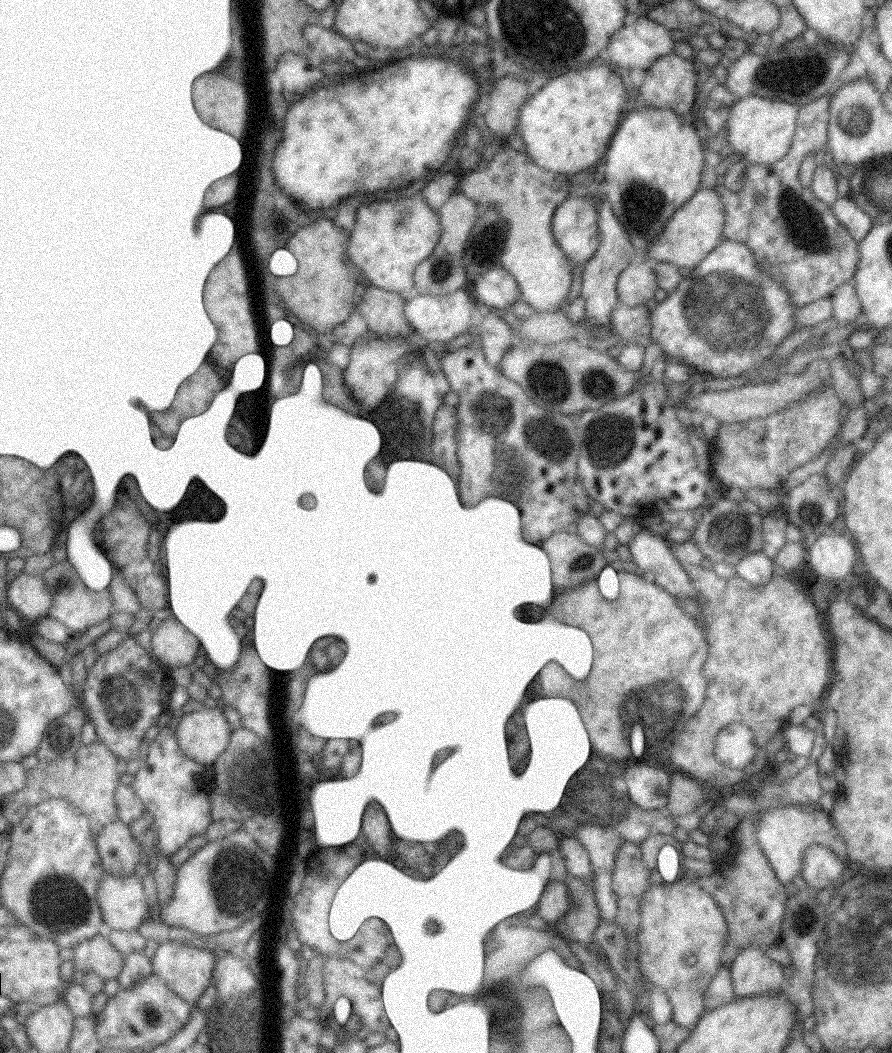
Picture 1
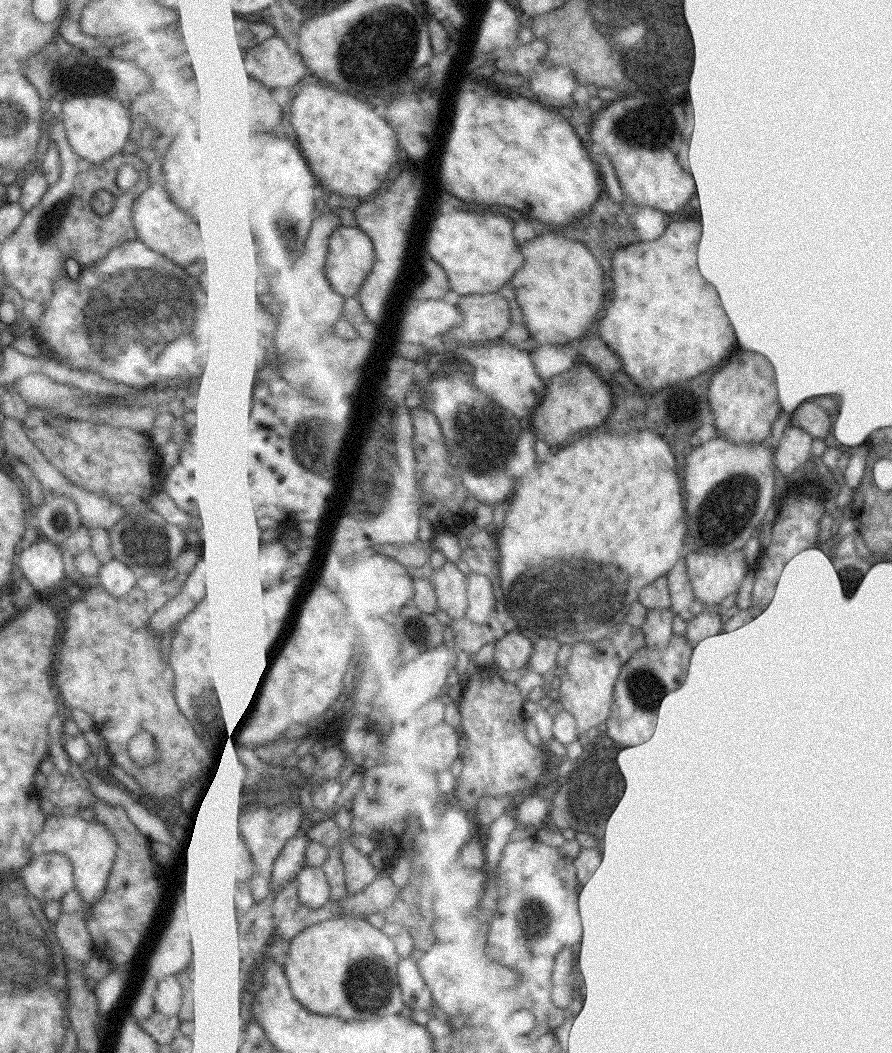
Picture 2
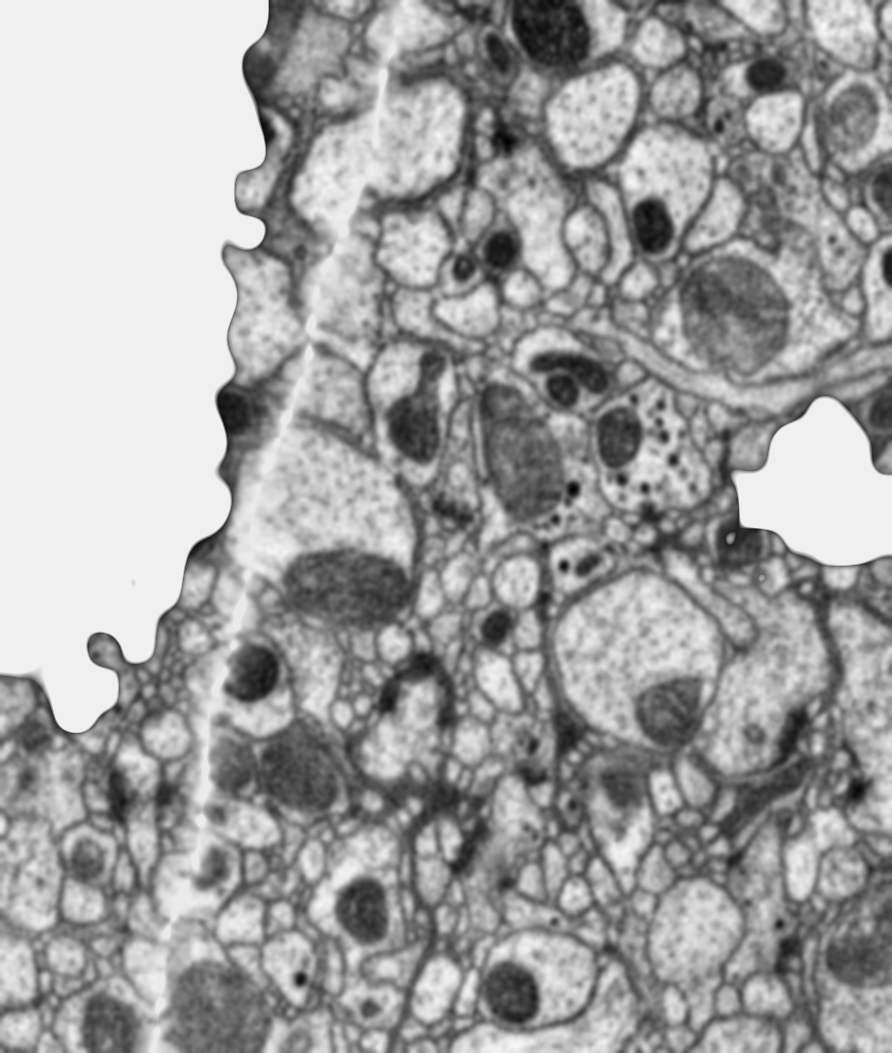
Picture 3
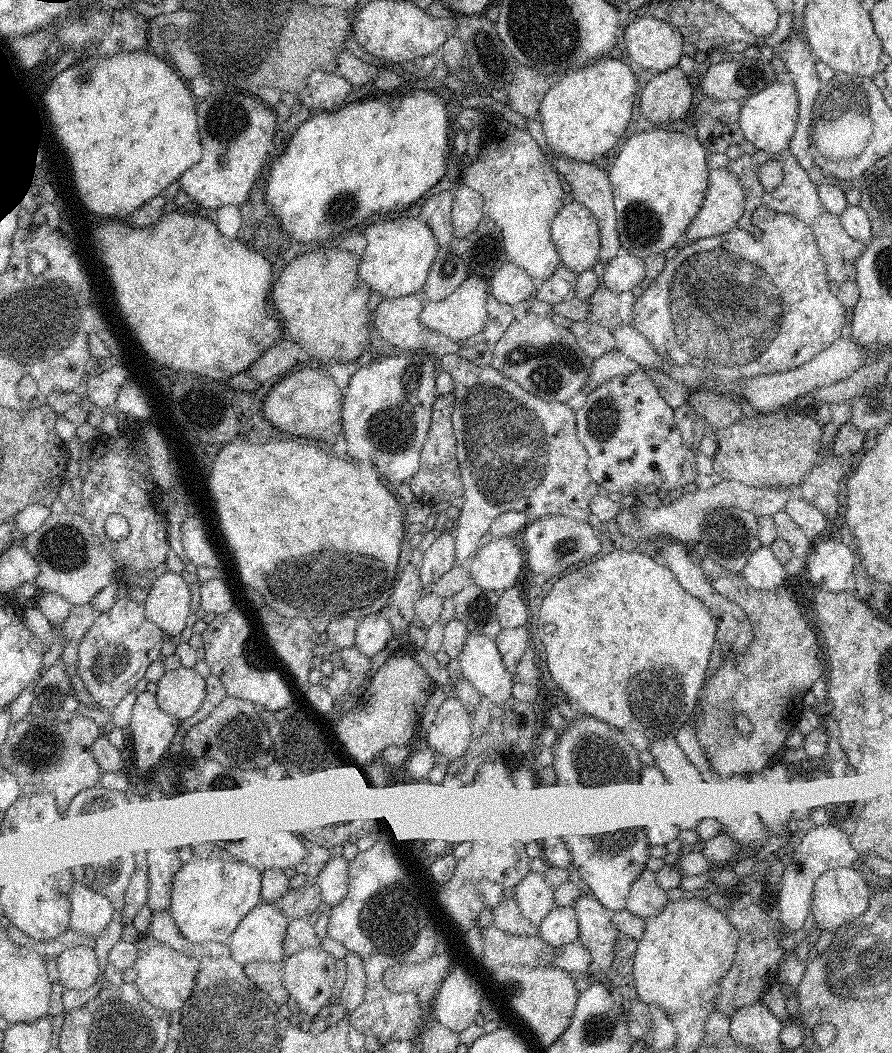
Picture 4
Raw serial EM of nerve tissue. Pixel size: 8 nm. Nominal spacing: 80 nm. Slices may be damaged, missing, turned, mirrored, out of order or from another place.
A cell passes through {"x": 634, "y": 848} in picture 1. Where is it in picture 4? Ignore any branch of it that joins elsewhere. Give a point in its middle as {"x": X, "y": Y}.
{"x": 645, "y": 899}

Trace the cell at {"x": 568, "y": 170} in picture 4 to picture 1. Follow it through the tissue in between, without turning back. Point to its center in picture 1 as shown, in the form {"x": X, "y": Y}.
{"x": 616, "y": 252}

